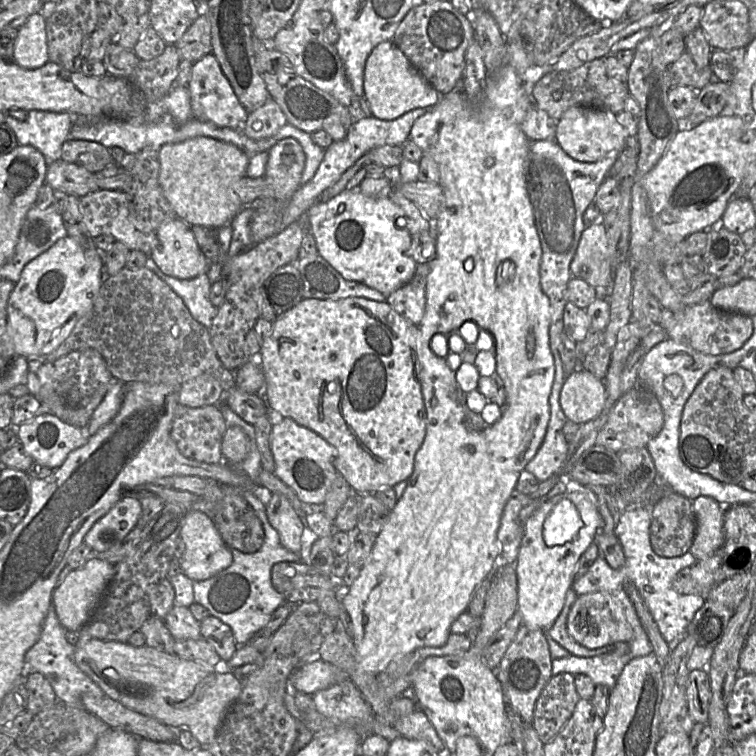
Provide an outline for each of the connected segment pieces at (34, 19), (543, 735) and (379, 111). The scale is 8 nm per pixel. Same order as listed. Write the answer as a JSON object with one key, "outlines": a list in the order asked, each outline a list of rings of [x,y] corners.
{"outlines":[[[[41,13],[30,15],[18,28],[13,59],[24,69],[40,68],[49,61],[45,18]]],[[[552,675],[536,701],[532,722],[543,744],[551,741],[560,732],[579,700],[574,675]]],[[[393,41],[378,44],[370,53],[364,71],[364,94],[372,115],[382,120],[396,119],[415,108],[434,107],[442,95]]]]}

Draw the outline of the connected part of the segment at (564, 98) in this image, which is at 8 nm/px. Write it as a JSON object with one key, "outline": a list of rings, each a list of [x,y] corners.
{"outline":[[[598,58],[571,71],[547,70],[532,90],[533,104],[557,121],[573,106],[608,109],[615,114],[623,111],[630,94],[627,83],[609,77],[604,60]]]}

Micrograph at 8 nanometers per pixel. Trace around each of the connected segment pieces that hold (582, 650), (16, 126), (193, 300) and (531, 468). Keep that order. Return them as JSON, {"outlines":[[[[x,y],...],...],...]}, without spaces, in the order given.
{"outlines":[[[[571,587],[566,594],[566,599],[561,613],[547,629],[547,634],[553,638],[559,645],[566,649],[571,655],[579,657],[594,657],[601,654],[606,654],[610,651],[610,647],[602,647],[597,649],[588,649],[578,644],[568,633],[567,618],[569,611],[578,598],[576,591]]],[[[29,110],[25,121],[19,121],[9,115],[5,116],[5,124],[15,134],[18,145],[30,145],[39,150],[49,165],[61,158],[62,145],[69,138],[69,132],[73,124],[73,115],[68,112],[52,112],[43,110]]],[[[150,256],[146,259],[144,267],[153,271],[181,297],[196,321],[208,329],[211,327],[218,307],[210,301],[211,283],[207,272],[192,279],[177,279],[163,273]]],[[[550,349],[555,367],[554,380],[549,396],[550,419],[540,448],[525,467],[525,470],[533,474],[539,482],[553,476],[561,476],[560,480],[568,480],[566,473],[568,443],[563,434],[563,426],[568,419],[560,405],[560,393],[566,376],[562,361],[558,359],[558,349]]]]}

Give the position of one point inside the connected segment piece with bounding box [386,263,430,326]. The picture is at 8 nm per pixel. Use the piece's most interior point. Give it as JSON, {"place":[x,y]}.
{"place":[409,300]}

